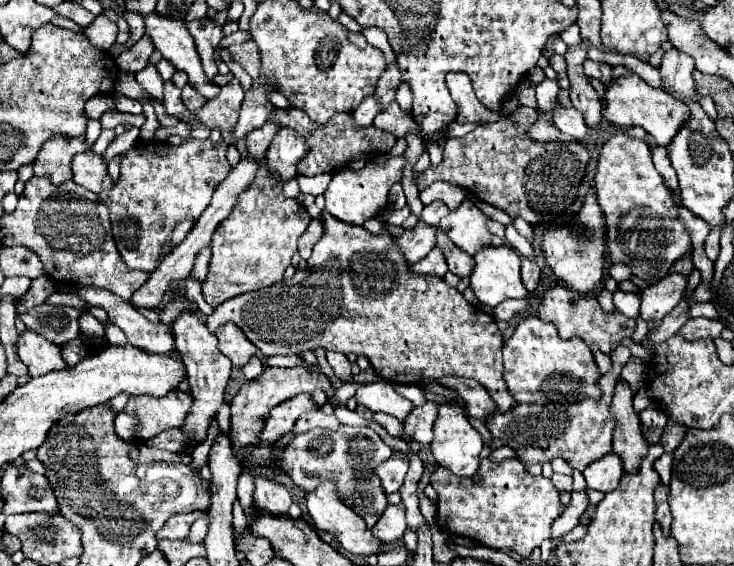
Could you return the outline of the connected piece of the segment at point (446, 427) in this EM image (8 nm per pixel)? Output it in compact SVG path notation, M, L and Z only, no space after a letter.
M441 404L437 420L433 424L433 442L431 442L431 454L435 462L447 470L451 470L455 476L471 478L475 476L479 468L479 452L483 448L481 434L469 424L465 416L465 408L461 404Z

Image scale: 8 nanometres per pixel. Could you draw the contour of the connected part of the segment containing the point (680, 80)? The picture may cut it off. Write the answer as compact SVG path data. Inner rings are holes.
M669 50L663 54L661 60L661 78L663 78L663 86L667 92L673 92L677 96L687 96L687 98L699 98L699 94L695 92L695 82L693 82L693 58L689 58L689 54L679 52L679 50Z

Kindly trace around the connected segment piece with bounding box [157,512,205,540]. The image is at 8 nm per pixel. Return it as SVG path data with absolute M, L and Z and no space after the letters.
M191 512L191 514L177 514L165 522L165 526L157 532L157 540L183 540L191 528L191 524L201 518L205 512Z

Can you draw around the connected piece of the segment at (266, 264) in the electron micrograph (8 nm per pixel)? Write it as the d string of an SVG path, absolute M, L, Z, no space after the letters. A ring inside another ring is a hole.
M266 156L260 161L260 168L249 188L239 194L229 218L213 232L213 256L203 282L203 298L213 308L229 298L281 280L283 272L291 264L291 256L297 252L299 236L309 226L311 218L307 210L297 200L282 195L282 181L269 175L265 161Z

